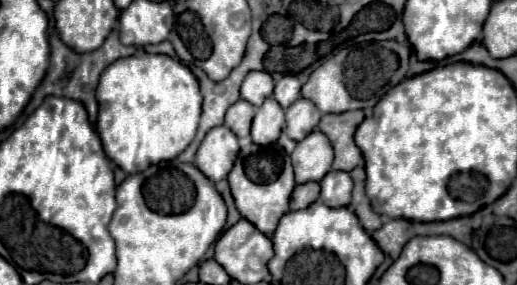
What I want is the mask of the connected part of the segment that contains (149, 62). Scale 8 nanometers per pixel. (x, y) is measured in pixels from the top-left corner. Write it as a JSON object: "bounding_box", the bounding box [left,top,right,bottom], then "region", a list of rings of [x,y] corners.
{"bounding_box":[97,54,201,174],"region":[[[133,54],[109,64],[99,78],[97,102],[97,134],[103,142],[105,154],[127,174],[143,172],[147,164],[157,164],[159,160],[177,158],[193,140],[201,114],[201,92],[197,78],[185,64],[165,54]]]}

